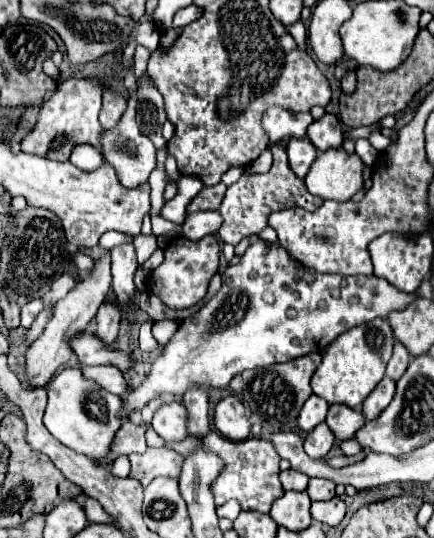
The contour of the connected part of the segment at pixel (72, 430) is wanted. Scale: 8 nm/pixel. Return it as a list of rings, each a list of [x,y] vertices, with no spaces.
[[[66,367],[58,375],[52,377],[52,381],[46,385],[46,391],[48,391],[48,405],[46,405],[46,413],[44,413],[46,429],[62,445],[66,445],[86,457],[92,457],[94,461],[104,457],[104,453],[108,453],[108,449],[110,449],[112,437],[120,429],[120,421],[116,421],[116,409],[108,409],[106,421],[94,419],[86,413],[86,409],[84,409],[86,395],[92,391],[100,391],[100,387],[94,381],[86,379],[82,375],[80,367]]]

